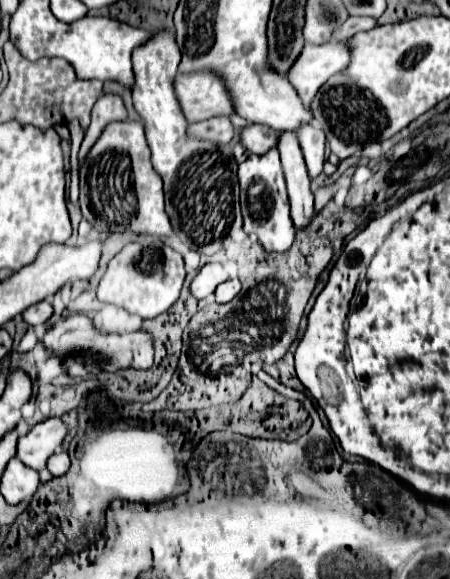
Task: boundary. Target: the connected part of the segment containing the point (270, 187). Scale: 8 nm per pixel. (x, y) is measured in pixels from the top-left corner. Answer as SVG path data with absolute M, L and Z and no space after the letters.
M277 148L265 152L265 156L249 154L245 162L239 164L239 186L241 186L241 212L247 234L257 234L267 252L285 252L293 244L295 226L289 216L289 198L283 180L283 170L279 162Z

